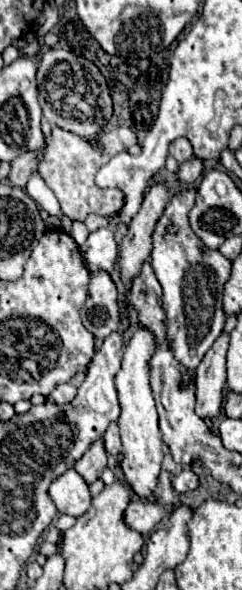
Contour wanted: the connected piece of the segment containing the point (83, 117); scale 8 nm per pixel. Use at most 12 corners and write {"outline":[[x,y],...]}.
{"outline":[[48,49],[36,85],[50,123],[98,141],[112,97],[92,61]]}

